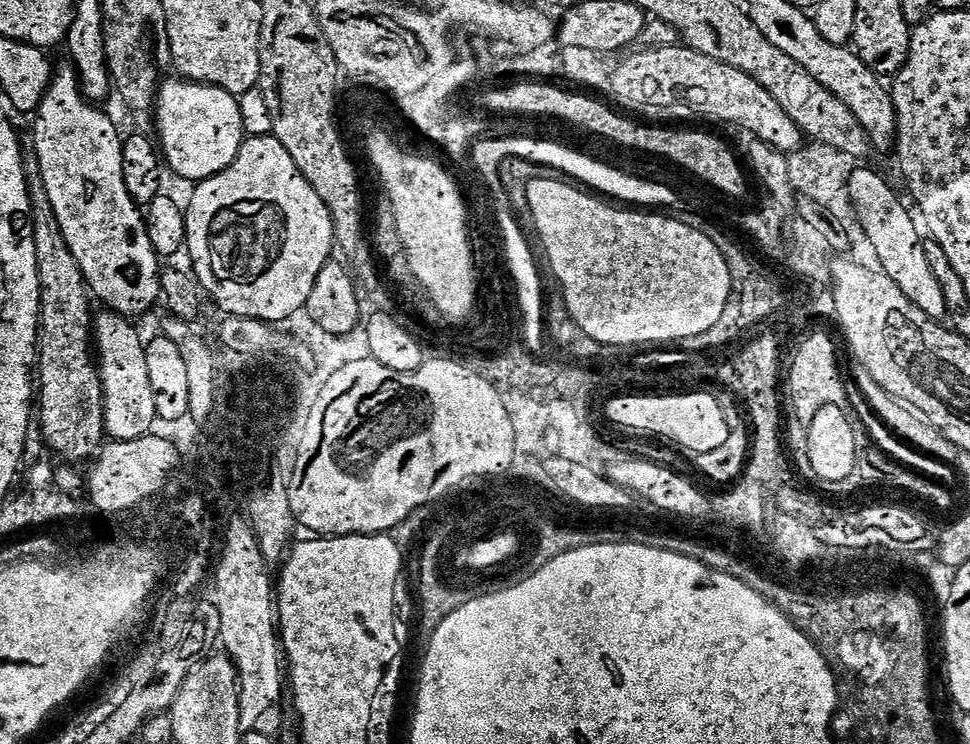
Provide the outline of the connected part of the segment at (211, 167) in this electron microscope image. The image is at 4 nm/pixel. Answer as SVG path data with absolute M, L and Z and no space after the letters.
M183 78L165 79L158 89L158 144L167 167L184 180L199 182L231 168L246 139L240 100L231 92Z

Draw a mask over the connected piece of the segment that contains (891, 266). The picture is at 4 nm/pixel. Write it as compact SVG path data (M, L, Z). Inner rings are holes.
M856 170L852 174L849 173L847 186L856 210L856 216L860 218L865 234L869 237L879 259L881 259L882 266L879 271L885 272L890 278L890 282L896 283L898 290L902 290L902 294L906 294L906 298L910 298L910 302L914 302L914 306L918 306L918 310L922 310L922 314L926 314L931 320L943 321L948 316L946 297L942 294L942 286L939 284L938 278L934 278L930 265L927 263L921 229L918 224L916 226L909 210L902 204L885 178L872 170Z

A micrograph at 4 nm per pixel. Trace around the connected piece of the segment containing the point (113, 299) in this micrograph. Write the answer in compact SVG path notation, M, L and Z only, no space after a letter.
M71 63L55 69L52 84L44 96L36 119L36 152L34 158L40 164L42 182L50 204L57 216L61 234L68 243L78 263L84 270L91 289L105 300L107 307L123 317L135 318L162 296L161 257L152 244L149 221L142 213L141 205L133 200L124 177L124 140L116 124L103 112L103 107L88 100L80 90L80 78Z

